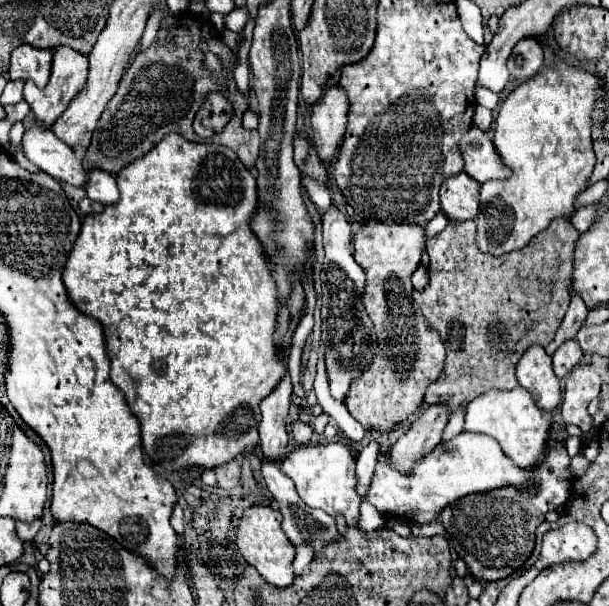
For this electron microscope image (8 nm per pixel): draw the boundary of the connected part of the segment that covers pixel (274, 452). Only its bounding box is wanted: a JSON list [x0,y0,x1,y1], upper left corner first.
[258,372,292,462]

